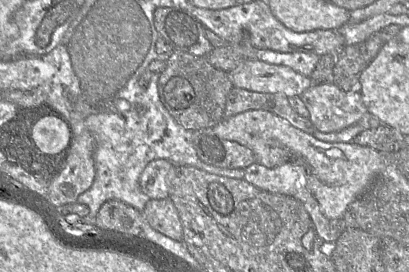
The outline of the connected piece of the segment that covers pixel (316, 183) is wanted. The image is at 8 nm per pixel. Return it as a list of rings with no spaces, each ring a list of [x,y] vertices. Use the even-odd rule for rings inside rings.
[[[261,109],[223,118],[213,130],[219,137],[251,149],[256,163],[265,167],[273,168],[292,161],[305,163],[308,188],[329,219],[342,218],[348,206],[368,188],[383,165],[383,154],[373,148],[354,142],[318,140],[278,115]]]

